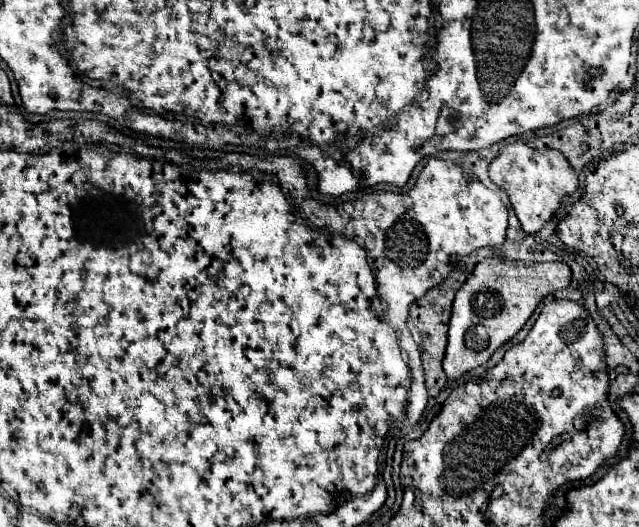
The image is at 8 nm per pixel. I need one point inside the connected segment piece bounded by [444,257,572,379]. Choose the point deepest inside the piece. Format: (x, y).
(492, 306)

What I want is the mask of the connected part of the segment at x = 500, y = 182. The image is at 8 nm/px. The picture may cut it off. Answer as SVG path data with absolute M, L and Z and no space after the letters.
M522 141L506 145L488 167L490 179L508 193L518 221L526 233L538 233L560 209L562 199L578 189L578 175L556 149L536 151Z

